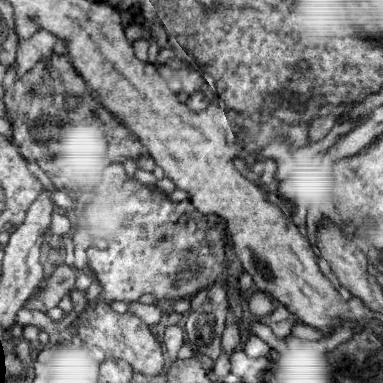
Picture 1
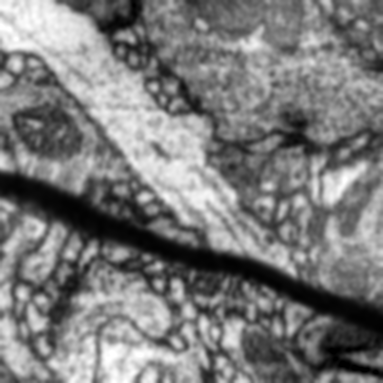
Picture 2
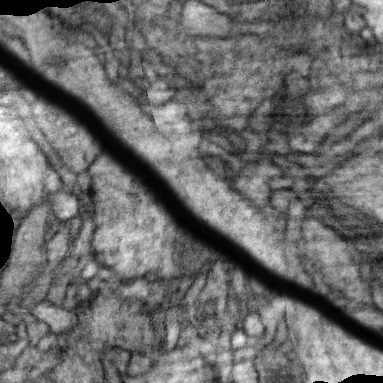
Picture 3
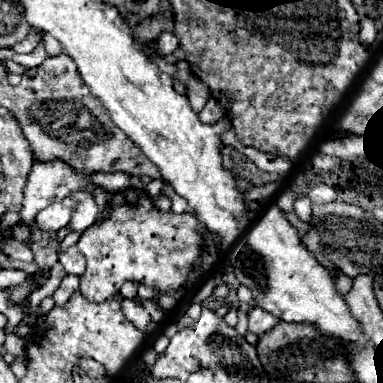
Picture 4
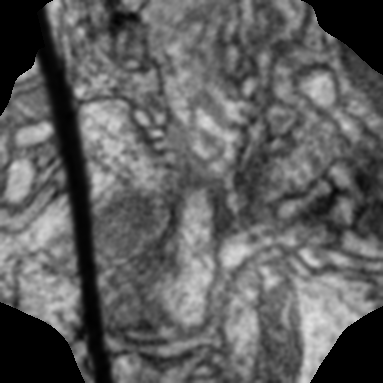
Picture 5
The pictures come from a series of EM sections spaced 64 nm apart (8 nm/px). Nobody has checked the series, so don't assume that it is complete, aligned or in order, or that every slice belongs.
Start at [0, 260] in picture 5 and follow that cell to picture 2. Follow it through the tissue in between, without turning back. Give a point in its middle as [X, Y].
[105, 292]

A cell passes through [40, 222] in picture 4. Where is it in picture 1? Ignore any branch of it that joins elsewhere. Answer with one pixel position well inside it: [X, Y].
[60, 225]

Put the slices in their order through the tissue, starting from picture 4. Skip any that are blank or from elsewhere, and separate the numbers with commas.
4, 2, 1, 3, 5

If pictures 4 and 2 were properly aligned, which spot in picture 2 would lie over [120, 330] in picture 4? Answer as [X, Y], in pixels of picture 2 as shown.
[139, 287]

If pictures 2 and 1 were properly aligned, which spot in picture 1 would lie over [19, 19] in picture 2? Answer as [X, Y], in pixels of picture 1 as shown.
[34, 1]

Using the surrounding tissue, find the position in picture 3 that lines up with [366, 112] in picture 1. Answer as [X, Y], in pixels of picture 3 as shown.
[363, 142]

